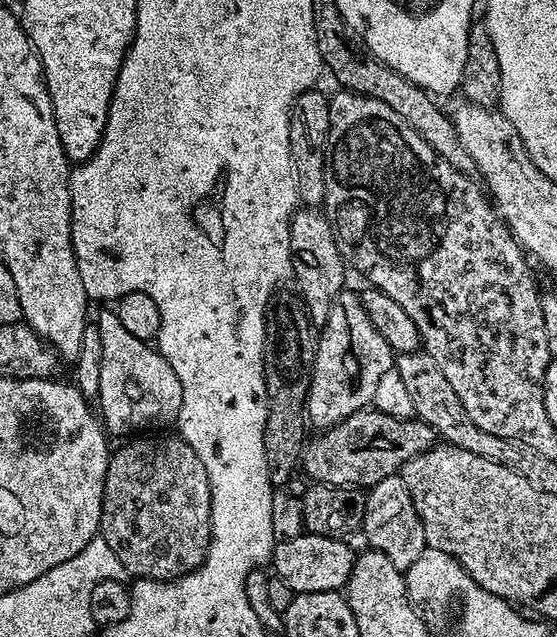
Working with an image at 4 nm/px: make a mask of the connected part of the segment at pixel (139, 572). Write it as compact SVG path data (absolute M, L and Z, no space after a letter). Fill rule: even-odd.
M138 434L127 439L127 444L115 447L110 454L108 470L104 478L104 498L102 499L102 523L100 534L116 550L116 558L124 562L127 573L134 578L147 578L150 580L172 580L175 576L183 576L202 565L203 558L206 557L206 548L210 545L210 483L208 482L208 470L204 470L204 462L188 446L188 442L183 440L181 435L174 436L146 436L150 434Z

